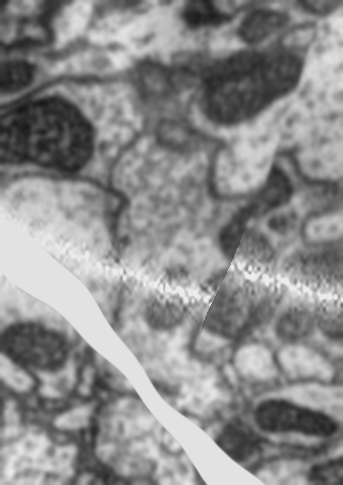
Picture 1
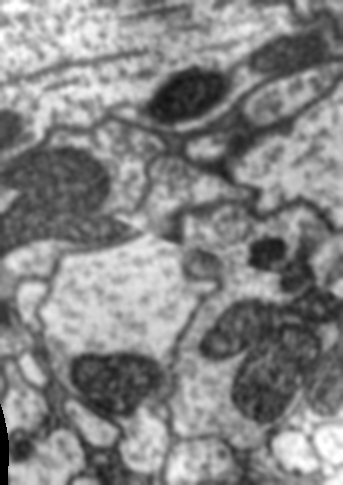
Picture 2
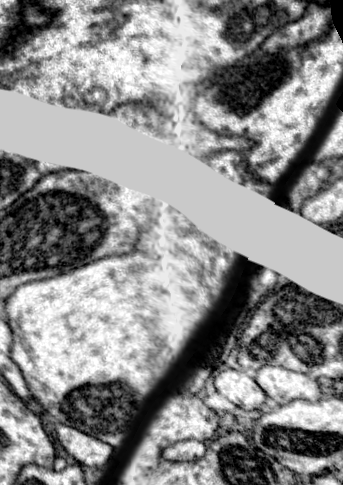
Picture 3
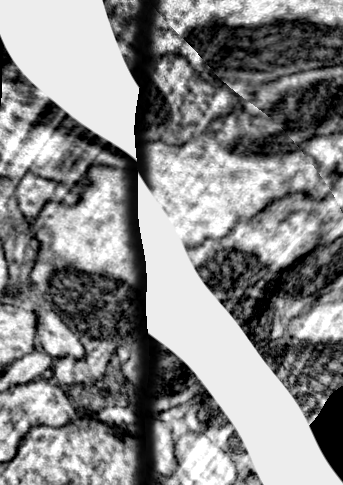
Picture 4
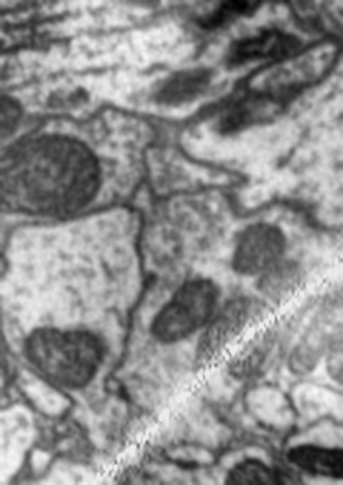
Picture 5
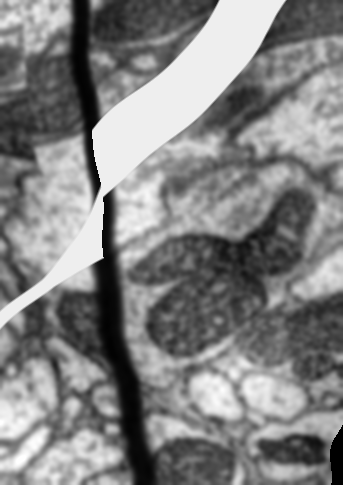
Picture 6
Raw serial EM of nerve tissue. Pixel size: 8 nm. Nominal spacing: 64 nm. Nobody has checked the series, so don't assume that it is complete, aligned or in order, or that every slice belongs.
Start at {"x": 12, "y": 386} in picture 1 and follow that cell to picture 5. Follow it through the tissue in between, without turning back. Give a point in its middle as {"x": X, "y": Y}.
{"x": 46, "y": 399}

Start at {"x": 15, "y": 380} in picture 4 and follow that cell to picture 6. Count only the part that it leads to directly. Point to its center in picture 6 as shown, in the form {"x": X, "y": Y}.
{"x": 72, "y": 408}

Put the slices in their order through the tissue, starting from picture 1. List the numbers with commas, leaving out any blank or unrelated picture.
1, 3, 5, 2, 6, 4

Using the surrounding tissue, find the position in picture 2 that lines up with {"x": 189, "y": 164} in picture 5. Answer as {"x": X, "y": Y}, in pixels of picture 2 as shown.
{"x": 194, "y": 176}

